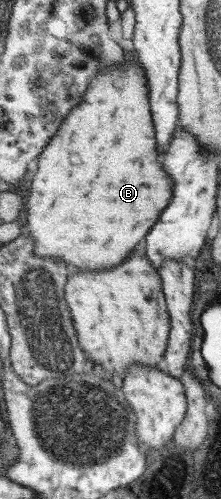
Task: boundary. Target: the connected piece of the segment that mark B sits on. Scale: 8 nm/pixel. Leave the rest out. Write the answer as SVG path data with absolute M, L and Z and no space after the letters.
M124 61L111 65L108 69L101 71L98 76L90 80L88 89L83 93L80 103L66 114L62 125L58 126L57 132L48 140L44 149L38 156L36 161L36 173L30 179L30 189L26 195L26 201L23 206L26 207L26 229L28 235L33 241L33 253L38 257L56 257L56 259L64 261L68 268L79 269L80 271L102 271L103 269L112 269L120 265L131 253L134 247L144 239L145 233L154 225L158 219L160 212L166 207L169 202L172 190L171 179L167 173L160 167L158 163L158 153L156 153L157 145L153 123L151 120L149 103L148 103L148 87L146 86L146 76L143 74L143 69L137 65L137 61Z

